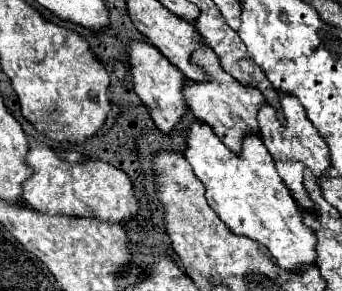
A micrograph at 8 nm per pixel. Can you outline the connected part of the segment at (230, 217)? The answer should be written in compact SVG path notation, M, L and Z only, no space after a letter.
M196 121L186 131L186 145L184 157L206 187L208 205L234 235L244 235L266 245L278 265L286 271L298 273L316 265L316 235L304 225L302 211L276 173L274 161L260 137L246 137L242 153L234 155L208 125Z

